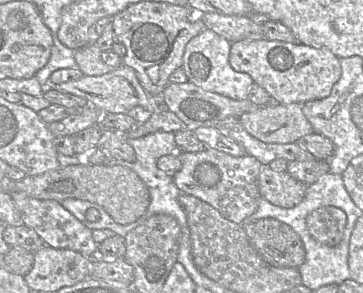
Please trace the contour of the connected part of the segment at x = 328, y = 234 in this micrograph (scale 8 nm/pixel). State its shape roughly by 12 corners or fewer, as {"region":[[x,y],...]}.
{"region":[[317,208],[306,219],[310,235],[332,247],[341,242],[345,212]]}

